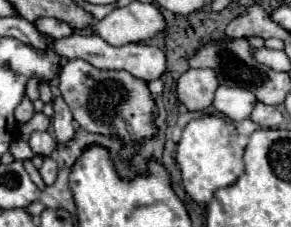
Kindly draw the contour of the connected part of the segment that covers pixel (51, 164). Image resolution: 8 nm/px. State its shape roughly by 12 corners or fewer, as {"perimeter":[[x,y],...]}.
{"perimeter":[[46,158],[40,174],[42,180],[54,184],[56,180],[56,160]]}

